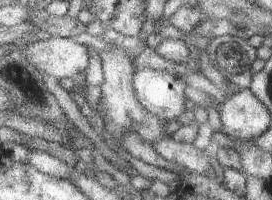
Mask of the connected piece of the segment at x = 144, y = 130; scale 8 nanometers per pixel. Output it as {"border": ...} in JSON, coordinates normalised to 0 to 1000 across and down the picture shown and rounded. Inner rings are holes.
{"border":[[[415,235],[412,245],[386,245],[386,255],[368,260],[375,345],[382,355],[382,400],[368,425],[368,445],[375,450],[368,500],[379,505],[379,535],[393,555],[382,630],[430,700],[441,700],[452,655],[474,645],[474,655],[504,655],[526,695],[540,695],[548,715],[570,730],[570,715],[585,715],[585,705],[643,675],[621,665],[621,645],[614,645],[614,625],[621,625],[618,605],[599,605],[585,585],[574,585],[515,515],[493,435],[493,375],[500,370],[493,295],[474,295],[474,275],[467,275],[471,250]]]}

